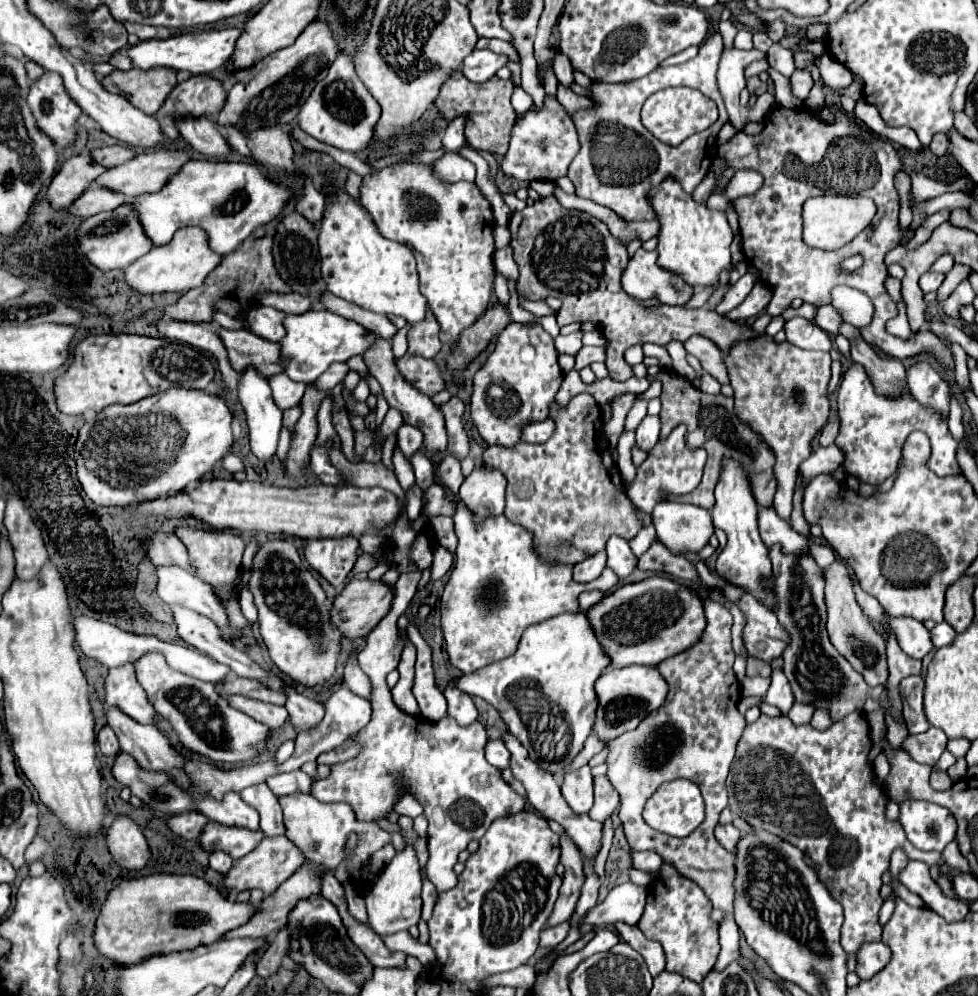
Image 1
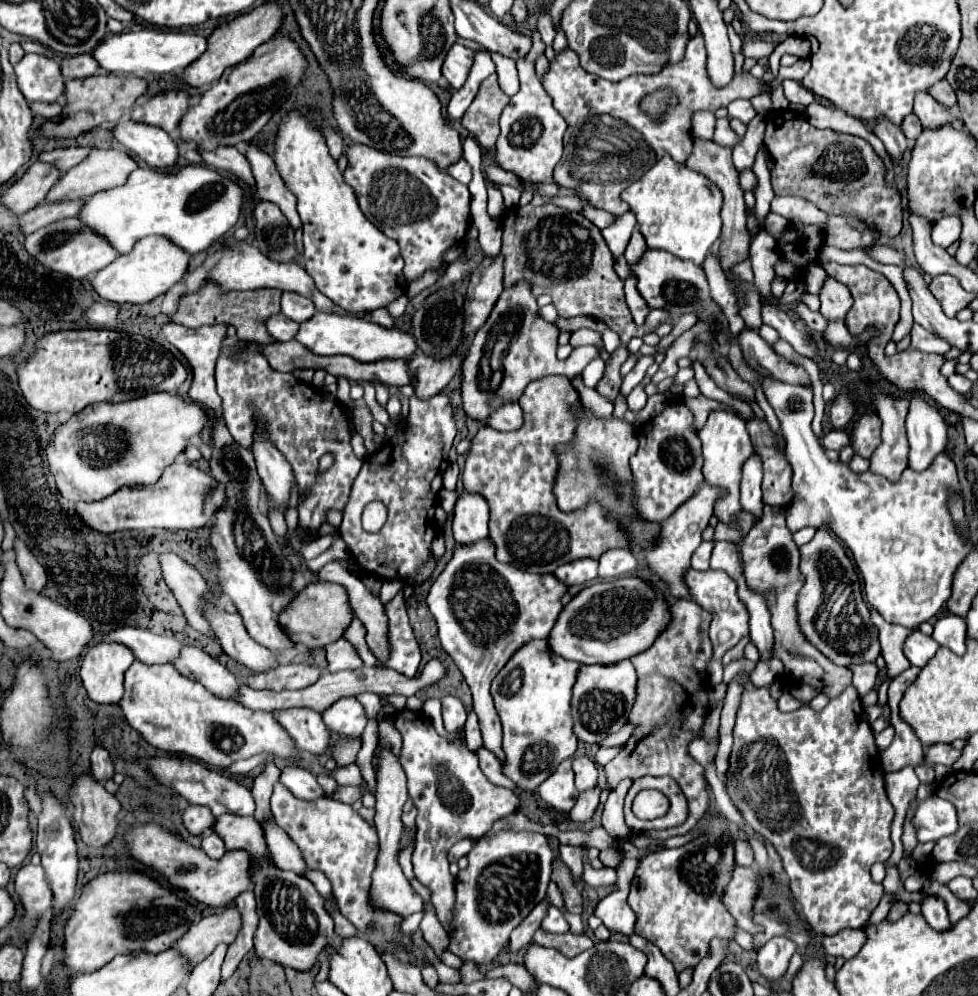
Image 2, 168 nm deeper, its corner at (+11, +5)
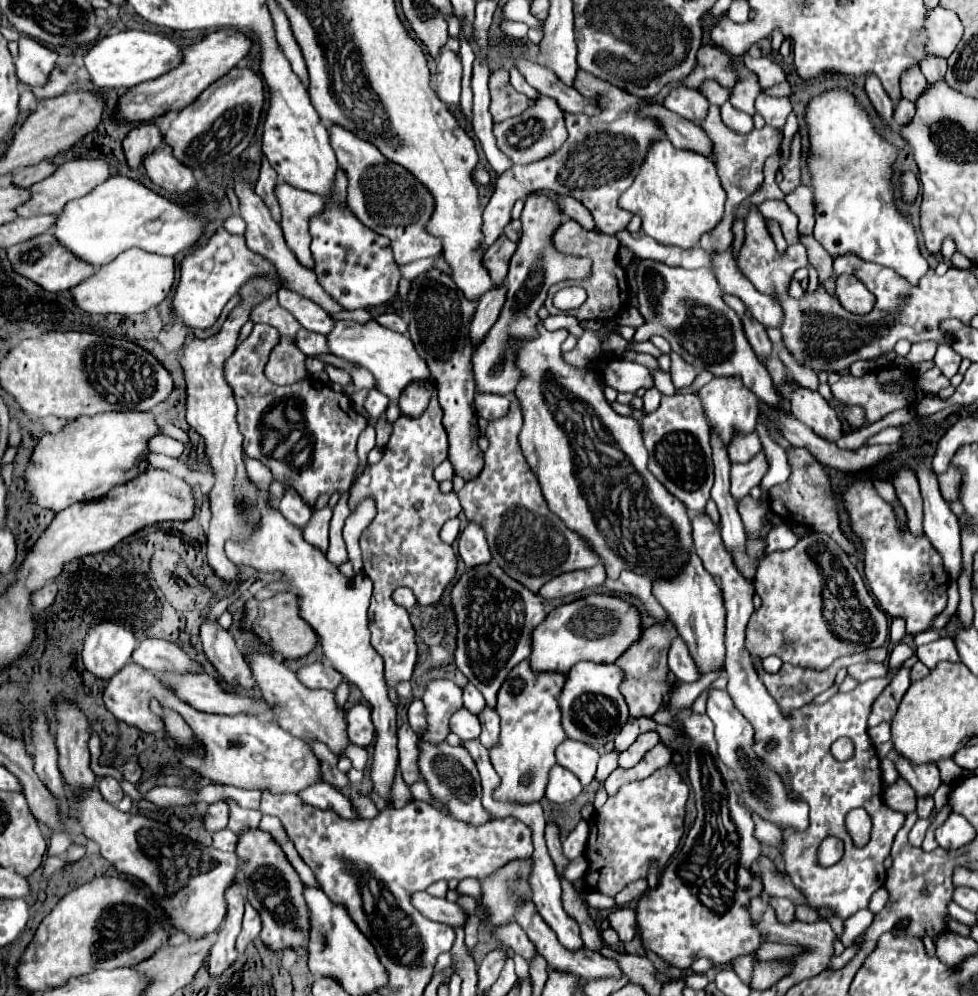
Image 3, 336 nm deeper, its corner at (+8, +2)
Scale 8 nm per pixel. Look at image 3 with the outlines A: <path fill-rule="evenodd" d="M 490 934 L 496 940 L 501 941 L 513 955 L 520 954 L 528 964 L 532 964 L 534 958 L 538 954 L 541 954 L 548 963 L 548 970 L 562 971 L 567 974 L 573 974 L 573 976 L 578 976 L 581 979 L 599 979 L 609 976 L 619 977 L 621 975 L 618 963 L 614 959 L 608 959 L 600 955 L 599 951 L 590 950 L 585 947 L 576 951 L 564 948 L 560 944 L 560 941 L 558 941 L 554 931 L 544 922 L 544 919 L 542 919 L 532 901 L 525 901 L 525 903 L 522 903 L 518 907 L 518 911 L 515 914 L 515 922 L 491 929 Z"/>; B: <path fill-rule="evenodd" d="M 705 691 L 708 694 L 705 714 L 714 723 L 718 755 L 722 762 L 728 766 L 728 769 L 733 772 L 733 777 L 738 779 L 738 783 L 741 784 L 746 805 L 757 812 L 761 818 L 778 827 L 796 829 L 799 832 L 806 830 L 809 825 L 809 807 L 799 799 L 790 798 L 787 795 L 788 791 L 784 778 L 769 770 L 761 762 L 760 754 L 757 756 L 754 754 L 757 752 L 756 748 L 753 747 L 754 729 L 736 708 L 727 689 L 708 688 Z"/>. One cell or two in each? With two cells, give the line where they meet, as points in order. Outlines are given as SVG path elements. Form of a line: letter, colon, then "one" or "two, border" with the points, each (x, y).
A: two, border (515, 920), (526, 937), (539, 953)
B: one

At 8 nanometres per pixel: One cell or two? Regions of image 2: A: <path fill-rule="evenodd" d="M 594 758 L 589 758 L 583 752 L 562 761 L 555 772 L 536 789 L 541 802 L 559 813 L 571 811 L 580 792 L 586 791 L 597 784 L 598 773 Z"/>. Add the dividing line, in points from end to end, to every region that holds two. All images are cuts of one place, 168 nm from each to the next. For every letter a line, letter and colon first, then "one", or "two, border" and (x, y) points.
A: two, border (572, 758), (573, 780), (575, 788), (579, 792)

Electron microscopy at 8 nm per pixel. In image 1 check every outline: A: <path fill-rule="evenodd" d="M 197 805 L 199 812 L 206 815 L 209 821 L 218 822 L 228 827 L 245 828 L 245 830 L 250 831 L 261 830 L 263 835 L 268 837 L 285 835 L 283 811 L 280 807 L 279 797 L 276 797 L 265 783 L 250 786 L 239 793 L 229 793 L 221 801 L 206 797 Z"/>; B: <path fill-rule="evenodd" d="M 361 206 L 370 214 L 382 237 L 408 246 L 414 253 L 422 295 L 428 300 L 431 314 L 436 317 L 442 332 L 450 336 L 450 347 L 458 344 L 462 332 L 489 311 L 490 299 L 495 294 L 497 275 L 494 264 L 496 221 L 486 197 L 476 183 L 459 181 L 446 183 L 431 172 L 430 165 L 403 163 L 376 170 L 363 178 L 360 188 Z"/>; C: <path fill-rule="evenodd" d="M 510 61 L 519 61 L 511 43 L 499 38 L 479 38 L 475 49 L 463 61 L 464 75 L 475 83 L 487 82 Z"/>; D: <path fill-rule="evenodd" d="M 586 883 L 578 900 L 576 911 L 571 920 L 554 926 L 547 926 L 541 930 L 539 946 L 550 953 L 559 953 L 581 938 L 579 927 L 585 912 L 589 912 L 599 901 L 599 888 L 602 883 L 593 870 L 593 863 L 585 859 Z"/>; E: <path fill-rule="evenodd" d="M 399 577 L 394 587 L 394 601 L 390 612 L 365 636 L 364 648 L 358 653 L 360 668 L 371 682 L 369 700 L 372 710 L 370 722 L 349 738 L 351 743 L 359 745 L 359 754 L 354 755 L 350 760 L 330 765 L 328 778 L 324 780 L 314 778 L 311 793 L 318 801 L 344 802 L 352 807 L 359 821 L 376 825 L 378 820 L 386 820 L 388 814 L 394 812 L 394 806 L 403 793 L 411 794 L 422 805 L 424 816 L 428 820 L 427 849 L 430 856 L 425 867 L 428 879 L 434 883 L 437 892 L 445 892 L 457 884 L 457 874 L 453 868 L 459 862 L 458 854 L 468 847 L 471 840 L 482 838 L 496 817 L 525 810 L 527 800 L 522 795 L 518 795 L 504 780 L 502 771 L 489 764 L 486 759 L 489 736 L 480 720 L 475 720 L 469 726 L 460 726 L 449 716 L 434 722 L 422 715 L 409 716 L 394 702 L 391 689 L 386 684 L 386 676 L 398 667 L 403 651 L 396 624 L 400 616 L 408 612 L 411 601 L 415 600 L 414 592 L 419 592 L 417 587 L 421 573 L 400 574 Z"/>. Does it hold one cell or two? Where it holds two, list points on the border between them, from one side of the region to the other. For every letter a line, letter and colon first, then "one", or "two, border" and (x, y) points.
A: two, border (239, 792), (239, 795), (256, 810), (260, 818), (260, 829)
B: one
C: two, border (475, 49), (487, 48), (497, 53), (504, 53), (510, 60)
D: two, border (569, 921), (569, 931), (552, 952)
E: one

